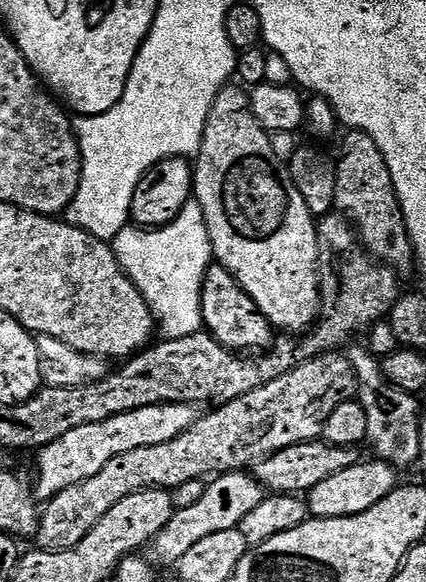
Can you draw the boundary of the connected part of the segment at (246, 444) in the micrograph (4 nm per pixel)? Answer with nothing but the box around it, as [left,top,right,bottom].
[33,352,359,550]

